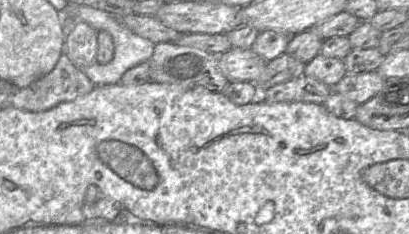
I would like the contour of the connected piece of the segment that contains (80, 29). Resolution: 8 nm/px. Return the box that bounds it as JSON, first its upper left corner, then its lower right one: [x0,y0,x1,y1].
[67,22,97,70]

